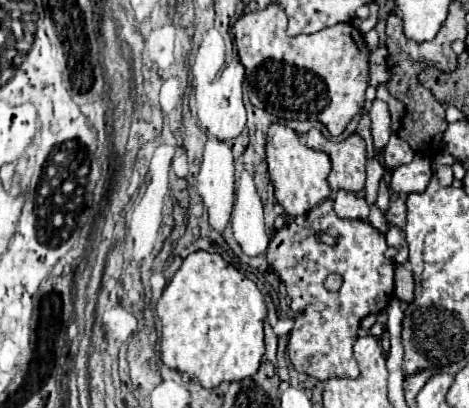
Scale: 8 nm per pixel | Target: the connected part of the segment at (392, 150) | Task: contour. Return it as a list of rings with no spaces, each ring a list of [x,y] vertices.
[[[392,136],[390,142],[384,148],[384,166],[386,168],[398,168],[408,164],[414,158],[414,150],[398,136]]]

